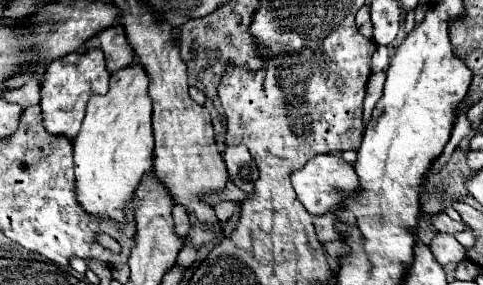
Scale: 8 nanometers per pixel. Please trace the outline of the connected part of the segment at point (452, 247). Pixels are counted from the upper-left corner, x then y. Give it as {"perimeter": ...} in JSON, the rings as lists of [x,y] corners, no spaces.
{"perimeter":[[[435,233],[429,249],[435,253],[435,259],[441,263],[441,265],[447,265],[447,263],[463,263],[467,261],[467,247],[463,247],[461,243],[457,243],[457,239],[449,233]]]}

